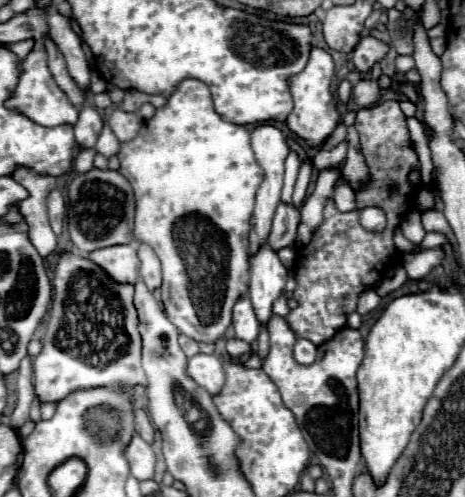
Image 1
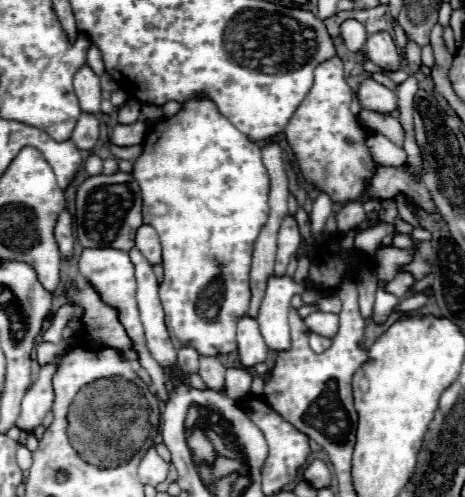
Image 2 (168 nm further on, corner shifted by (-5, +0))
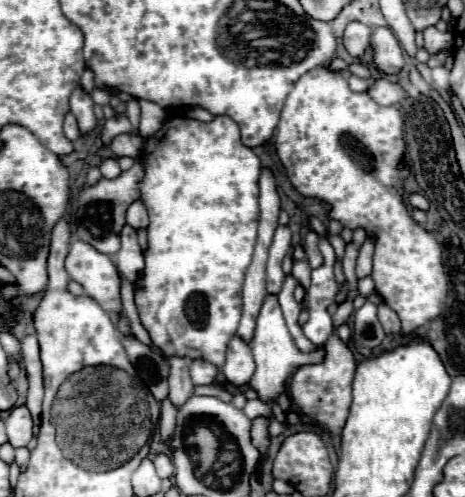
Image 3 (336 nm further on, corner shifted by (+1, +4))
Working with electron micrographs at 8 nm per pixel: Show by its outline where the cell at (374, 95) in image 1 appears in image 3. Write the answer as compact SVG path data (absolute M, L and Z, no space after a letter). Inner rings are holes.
M378 79L370 89L368 89L368 95L380 103L380 105L396 105L400 103L402 99L408 97L408 93L398 85L398 83L390 83L386 79Z

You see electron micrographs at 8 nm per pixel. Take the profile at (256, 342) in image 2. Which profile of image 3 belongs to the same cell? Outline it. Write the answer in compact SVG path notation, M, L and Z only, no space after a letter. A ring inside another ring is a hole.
M234 337L228 345L226 353L226 363L222 367L222 373L226 381L234 387L244 387L254 375L254 357L246 341L240 337Z

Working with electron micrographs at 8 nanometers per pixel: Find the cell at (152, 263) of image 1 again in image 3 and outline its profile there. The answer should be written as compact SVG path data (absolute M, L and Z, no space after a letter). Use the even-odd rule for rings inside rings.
M140 199L134 201L134 203L128 207L126 223L130 223L134 229L138 229L138 227L148 227L148 213L146 213L146 207L144 207L144 203L142 203Z

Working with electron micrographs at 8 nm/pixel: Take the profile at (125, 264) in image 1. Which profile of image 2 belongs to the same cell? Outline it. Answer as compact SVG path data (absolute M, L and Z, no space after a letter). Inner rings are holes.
M104 247L104 249L84 249L80 255L80 273L86 281L90 281L96 291L100 293L100 297L112 305L118 307L120 311L120 321L124 323L124 329L128 331L128 335L132 335L132 343L136 343L136 351L140 355L140 365L148 371L150 379L152 379L152 387L154 393L164 401L166 399L166 389L164 389L164 381L166 375L164 371L160 371L160 367L156 367L156 361L152 359L152 355L148 355L148 349L144 347L144 329L136 311L136 277L134 277L134 263L130 259L130 255L126 251L120 249L112 249L112 247Z

